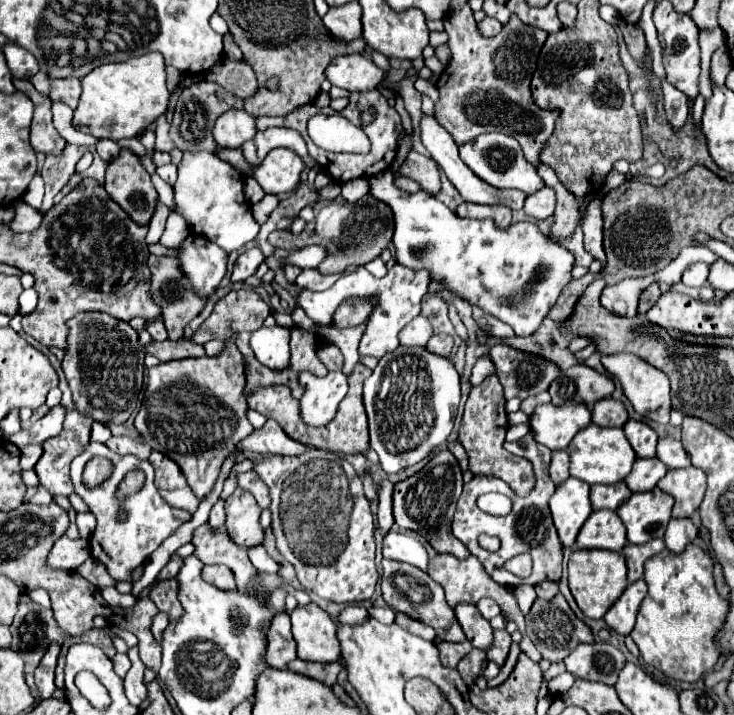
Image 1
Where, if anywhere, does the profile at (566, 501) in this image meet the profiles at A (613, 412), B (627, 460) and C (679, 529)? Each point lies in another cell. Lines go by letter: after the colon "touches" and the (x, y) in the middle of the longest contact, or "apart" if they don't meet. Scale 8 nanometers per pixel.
A: apart
B: touches (582, 479)
C: apart

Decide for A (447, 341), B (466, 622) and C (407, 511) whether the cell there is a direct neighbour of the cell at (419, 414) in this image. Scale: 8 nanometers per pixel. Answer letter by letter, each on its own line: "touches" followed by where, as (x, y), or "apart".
A: touches (435, 352)
B: apart
C: touches (437, 448)

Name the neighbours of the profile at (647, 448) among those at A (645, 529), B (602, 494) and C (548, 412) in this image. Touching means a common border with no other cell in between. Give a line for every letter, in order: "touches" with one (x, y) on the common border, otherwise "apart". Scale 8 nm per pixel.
A: apart
B: apart
C: apart

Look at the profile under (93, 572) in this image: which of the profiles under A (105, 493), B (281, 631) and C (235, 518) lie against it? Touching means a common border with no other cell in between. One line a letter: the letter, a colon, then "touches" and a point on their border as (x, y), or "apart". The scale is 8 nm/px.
A: touches (105, 568)
B: apart
C: apart

